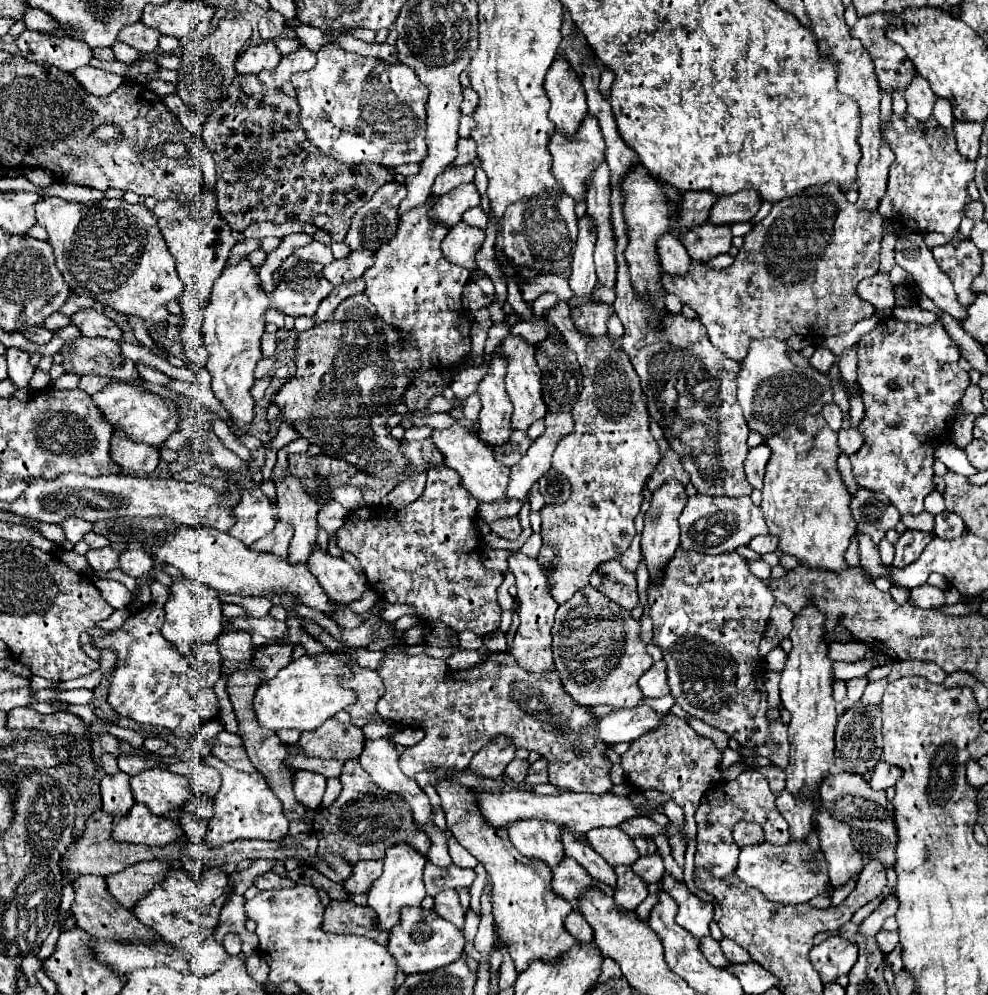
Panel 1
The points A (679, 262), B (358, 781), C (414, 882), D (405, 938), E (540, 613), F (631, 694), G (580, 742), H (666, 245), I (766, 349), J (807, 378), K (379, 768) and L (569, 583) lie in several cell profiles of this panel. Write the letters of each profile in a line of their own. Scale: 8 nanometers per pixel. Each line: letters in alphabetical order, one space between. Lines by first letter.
A H
B
C
D
E
F
G
I J
K
L

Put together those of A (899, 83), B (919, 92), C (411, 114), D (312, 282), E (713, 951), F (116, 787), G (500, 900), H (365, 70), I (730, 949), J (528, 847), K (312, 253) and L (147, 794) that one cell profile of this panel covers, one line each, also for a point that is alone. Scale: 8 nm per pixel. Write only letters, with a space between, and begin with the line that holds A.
A
B
C H
D
E
F
G
I
J
K
L

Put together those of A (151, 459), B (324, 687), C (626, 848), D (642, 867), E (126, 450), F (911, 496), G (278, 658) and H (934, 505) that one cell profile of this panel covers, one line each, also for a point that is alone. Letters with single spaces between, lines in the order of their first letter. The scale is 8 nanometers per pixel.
A E
B
C
D
F
G
H

